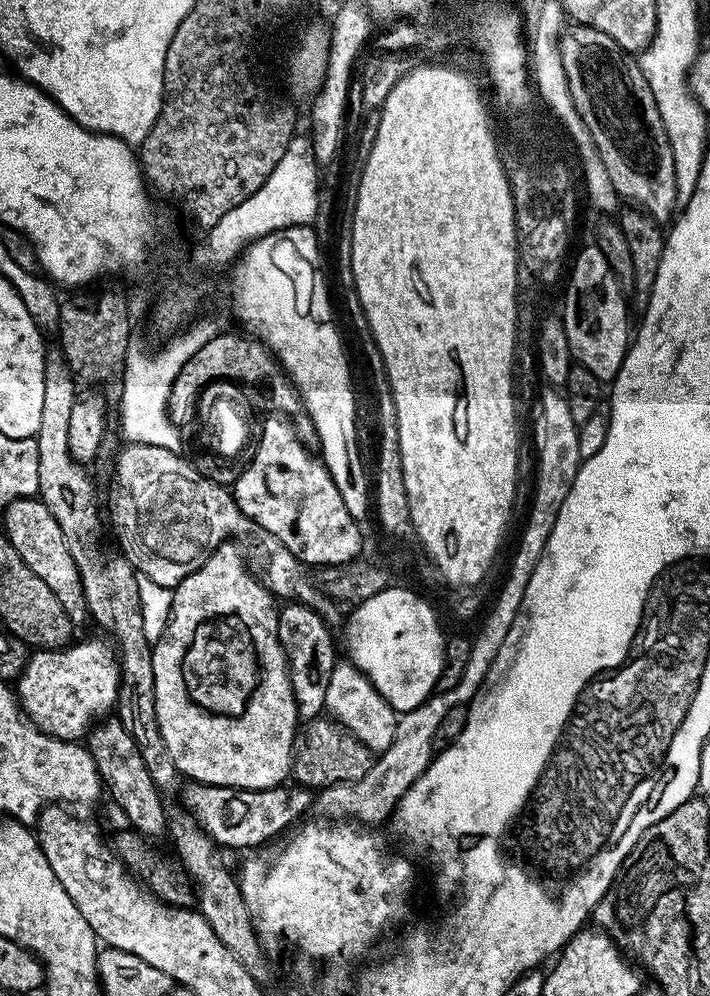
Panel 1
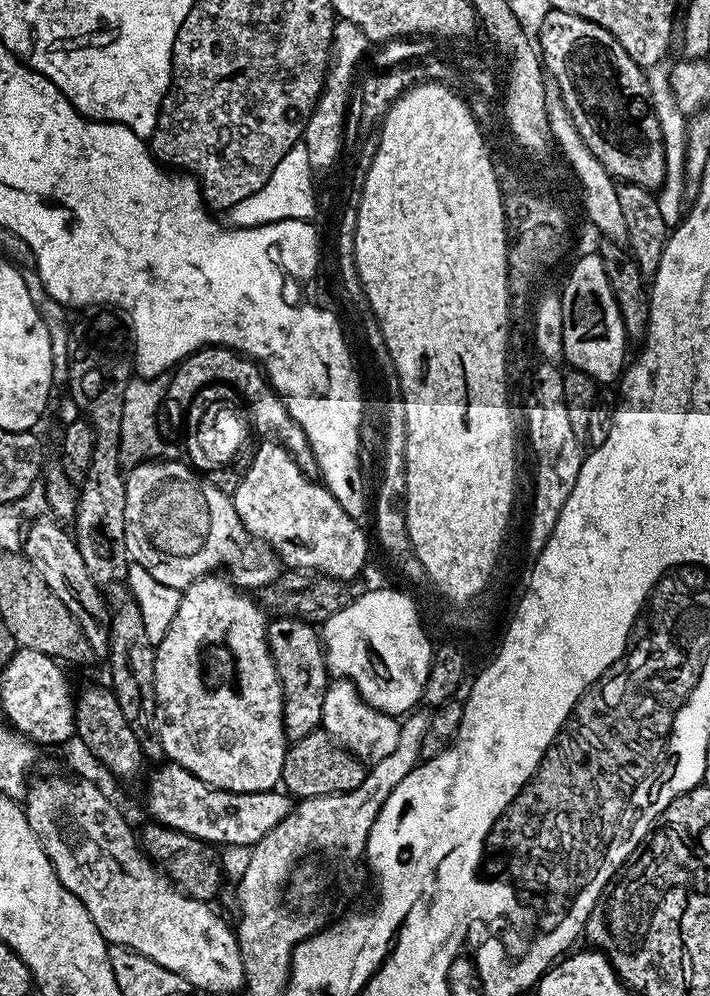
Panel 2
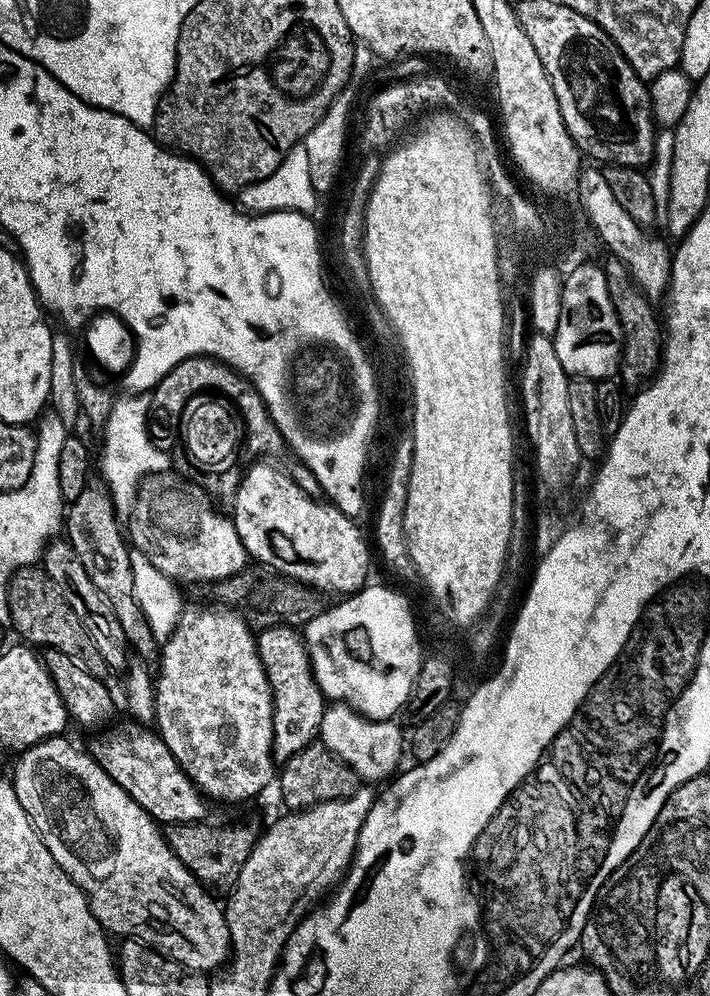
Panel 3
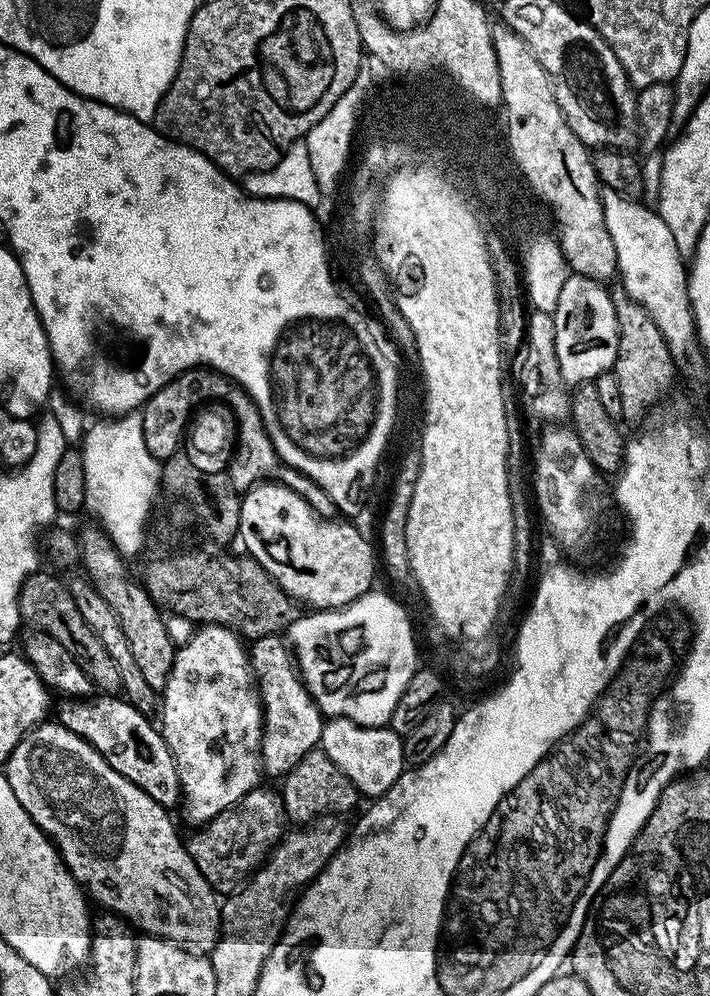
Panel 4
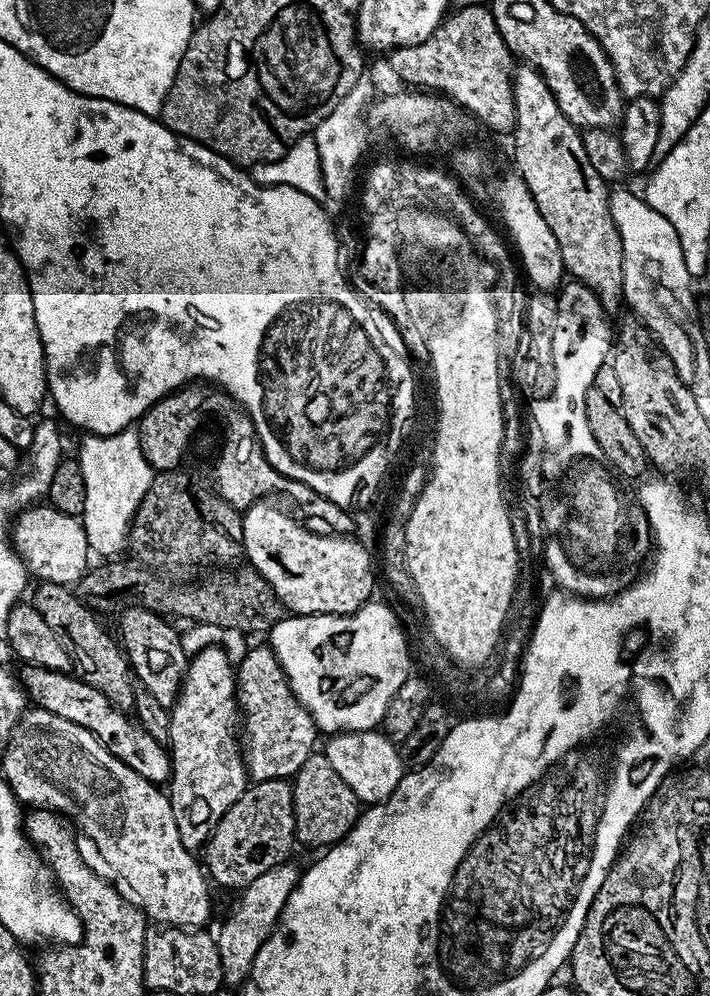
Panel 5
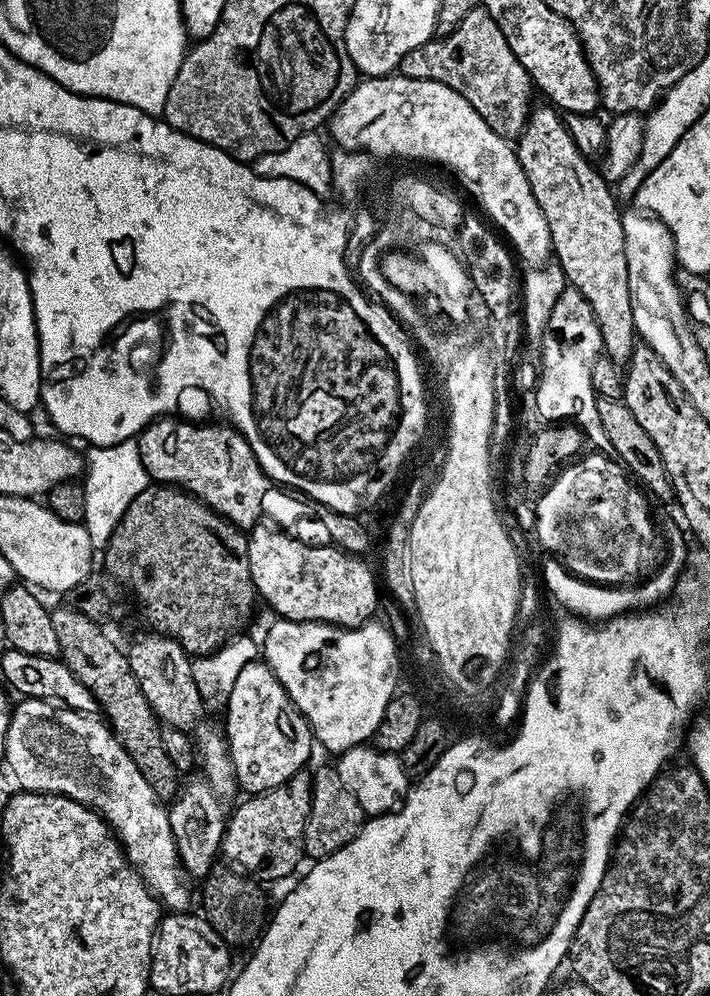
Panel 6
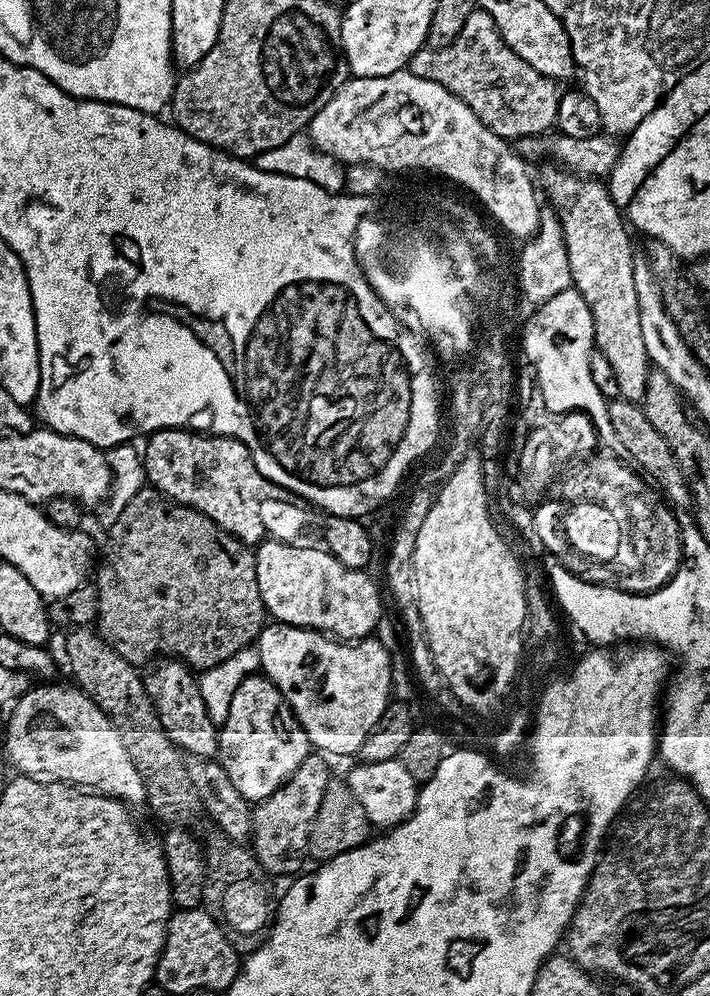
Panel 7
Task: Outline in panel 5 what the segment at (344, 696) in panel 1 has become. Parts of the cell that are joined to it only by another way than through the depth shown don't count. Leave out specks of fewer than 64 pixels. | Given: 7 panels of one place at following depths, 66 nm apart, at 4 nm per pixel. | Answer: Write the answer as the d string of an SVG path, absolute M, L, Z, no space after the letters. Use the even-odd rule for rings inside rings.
M383 731L342 732L333 735L329 740L332 741L322 748L322 754L330 758L330 766L334 766L336 773L342 777L342 782L346 782L350 790L354 790L361 805L380 804L390 798L390 794L394 794L406 769L400 759L399 747Z

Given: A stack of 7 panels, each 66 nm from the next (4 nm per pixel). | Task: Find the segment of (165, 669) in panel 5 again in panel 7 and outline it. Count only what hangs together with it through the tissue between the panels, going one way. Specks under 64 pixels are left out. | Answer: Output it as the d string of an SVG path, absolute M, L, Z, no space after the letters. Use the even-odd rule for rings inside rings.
M160 658L147 671L143 673L144 689L170 742L174 742L183 753L193 752L209 758L215 757L220 747L220 733L207 713L202 690L199 689L200 682L193 669L183 664L179 658Z

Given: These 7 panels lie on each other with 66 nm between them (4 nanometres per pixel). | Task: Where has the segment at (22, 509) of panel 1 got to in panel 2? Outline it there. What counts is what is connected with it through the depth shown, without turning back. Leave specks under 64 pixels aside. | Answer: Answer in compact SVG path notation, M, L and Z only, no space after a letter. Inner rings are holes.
M33 521L27 527L22 540L23 555L45 579L46 586L50 588L54 596L65 603L66 610L69 610L82 626L82 632L90 643L93 655L97 659L99 657L105 659L111 653L111 609L99 585L90 578L81 551L77 548L75 537L69 531L67 533L62 528L64 526L55 521L42 521Z

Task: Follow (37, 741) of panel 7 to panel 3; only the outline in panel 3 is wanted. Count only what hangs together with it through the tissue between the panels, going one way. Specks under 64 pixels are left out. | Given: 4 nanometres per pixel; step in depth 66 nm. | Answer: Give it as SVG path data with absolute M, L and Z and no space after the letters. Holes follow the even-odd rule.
M63 735L52 736L25 748L15 757L16 769L10 772L14 794L18 794L22 810L26 810L54 862L84 891L105 933L133 936L136 942L177 965L185 964L188 970L219 969L229 959L232 947L221 901L216 901L213 893L176 857L156 819L134 802L85 749L83 752L64 739Z

